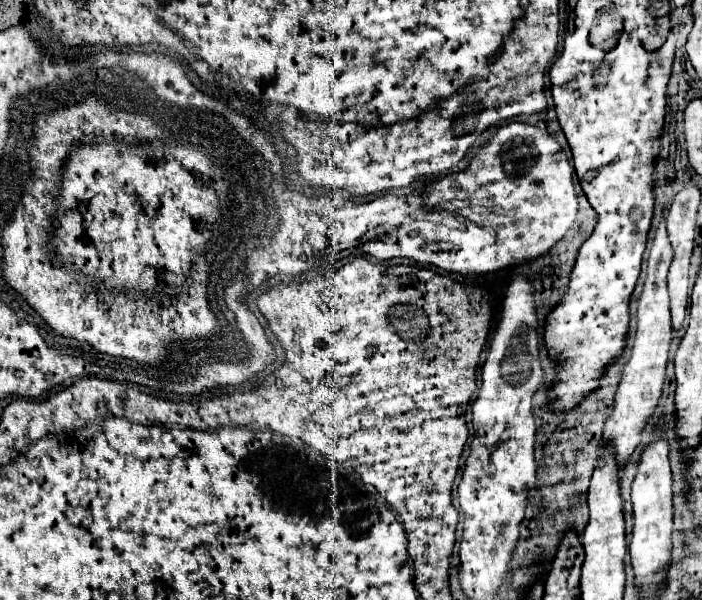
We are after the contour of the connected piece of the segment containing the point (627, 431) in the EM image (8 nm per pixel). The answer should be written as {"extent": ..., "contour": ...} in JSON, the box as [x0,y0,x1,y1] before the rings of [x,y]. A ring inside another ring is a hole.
{"extent":[603,202,673,468],"contour":[[[665,202],[661,222],[657,226],[649,262],[647,262],[647,278],[643,292],[639,296],[637,306],[637,332],[635,342],[631,348],[631,356],[623,366],[623,378],[619,382],[619,390],[615,396],[615,408],[605,422],[603,440],[615,442],[615,456],[619,460],[619,468],[623,468],[631,456],[631,452],[639,446],[639,432],[643,430],[647,418],[653,414],[657,400],[661,396],[663,380],[665,380],[665,366],[667,366],[667,352],[673,338],[671,326],[671,312],[669,312],[669,292],[667,292],[667,270],[673,260],[673,246],[669,242],[665,220],[669,214],[669,202]]]}

